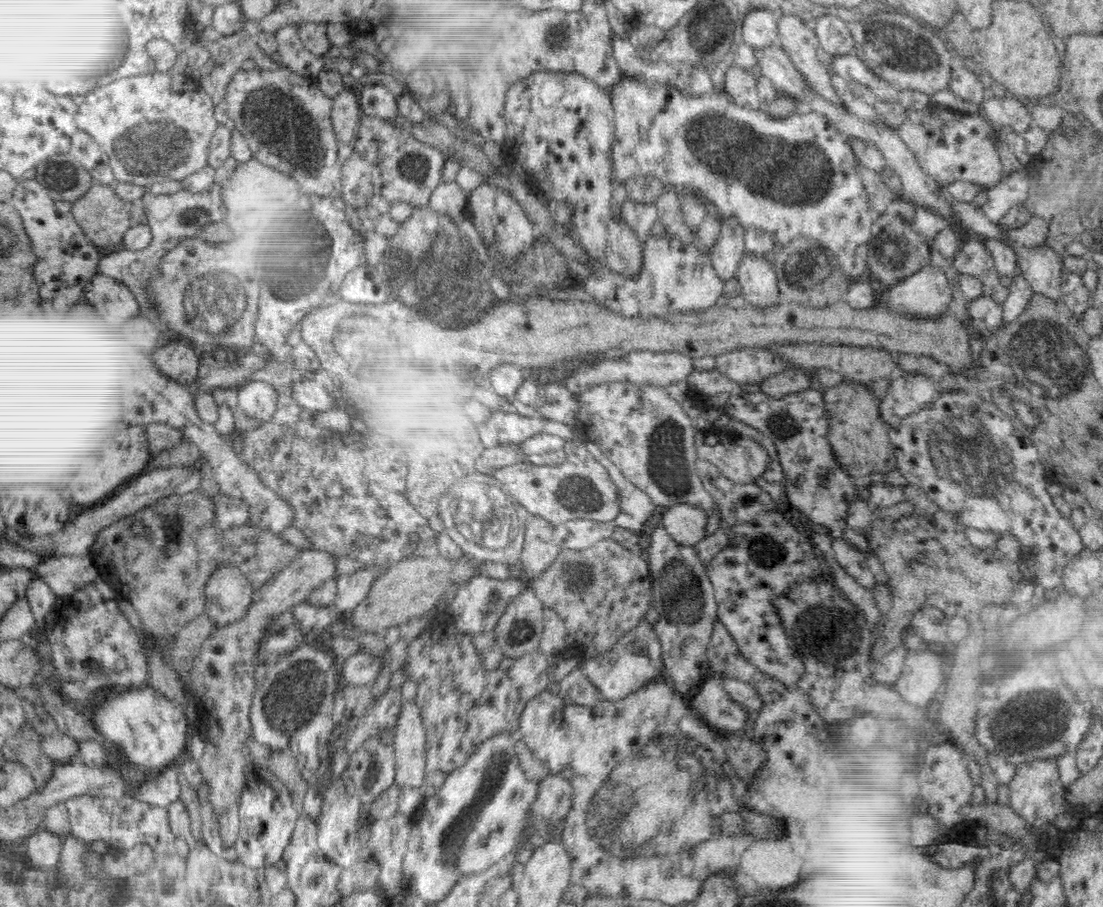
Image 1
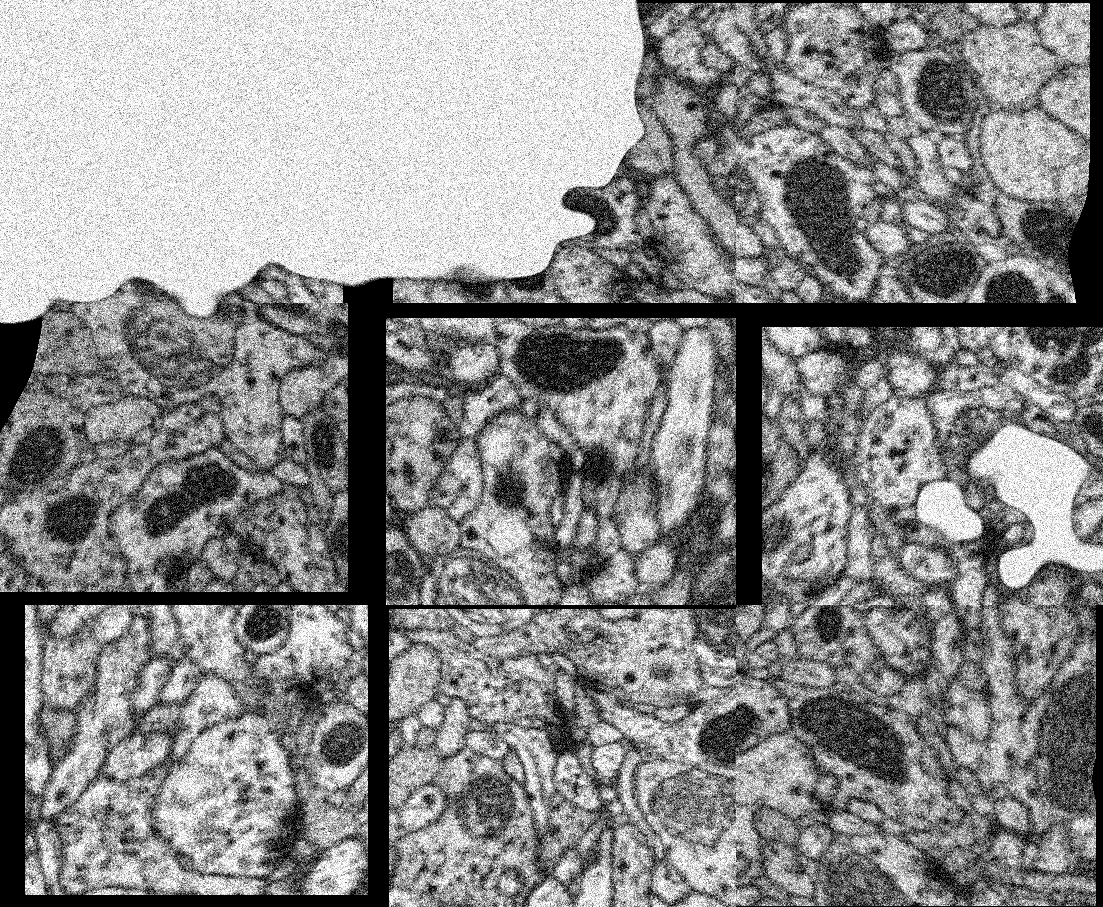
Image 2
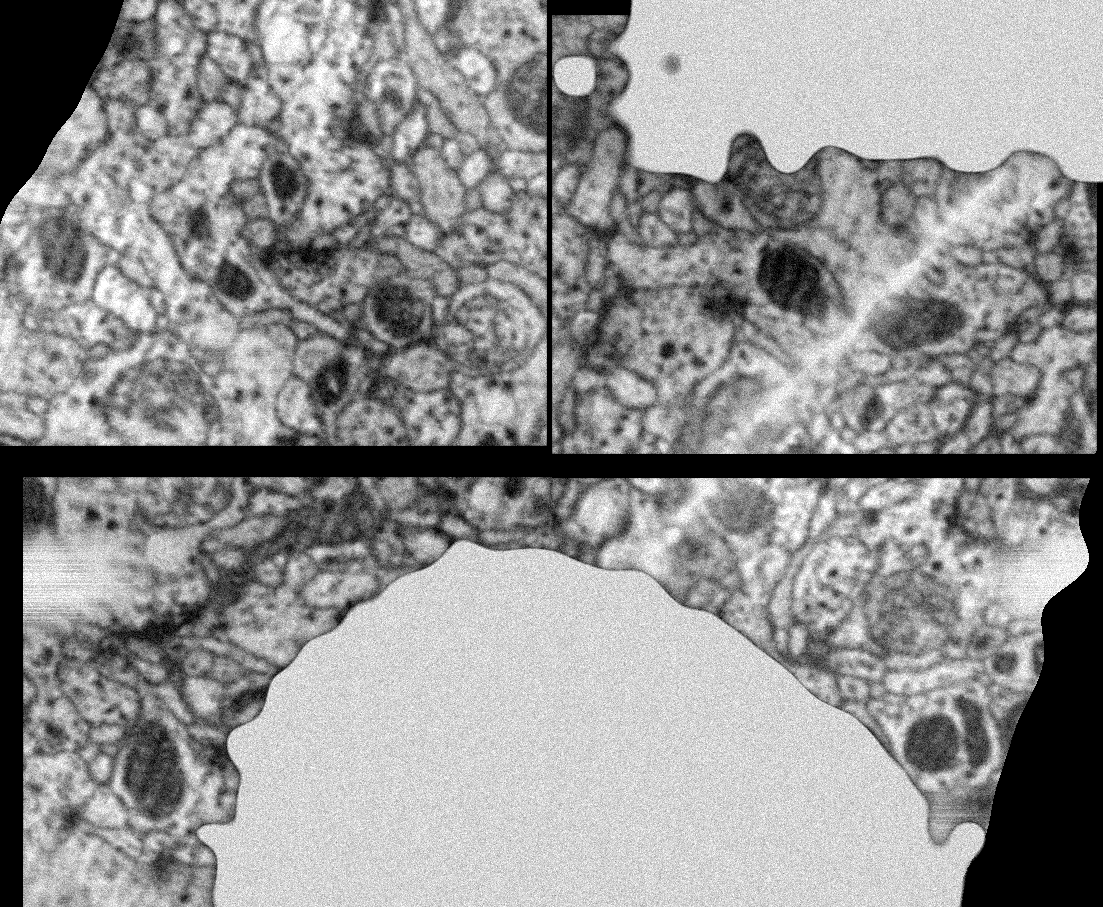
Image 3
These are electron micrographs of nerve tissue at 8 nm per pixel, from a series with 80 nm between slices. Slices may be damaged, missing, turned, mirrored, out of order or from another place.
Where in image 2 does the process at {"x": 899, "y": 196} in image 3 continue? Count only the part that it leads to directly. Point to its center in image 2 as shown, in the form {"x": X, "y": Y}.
{"x": 772, "y": 824}

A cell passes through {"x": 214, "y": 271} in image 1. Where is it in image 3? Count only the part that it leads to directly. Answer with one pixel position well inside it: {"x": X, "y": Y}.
{"x": 803, "y": 185}

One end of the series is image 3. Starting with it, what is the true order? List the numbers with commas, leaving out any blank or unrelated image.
3, 2, 1

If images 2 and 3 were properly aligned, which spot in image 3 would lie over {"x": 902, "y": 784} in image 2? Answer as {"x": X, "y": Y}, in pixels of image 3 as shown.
{"x": 983, "y": 301}

